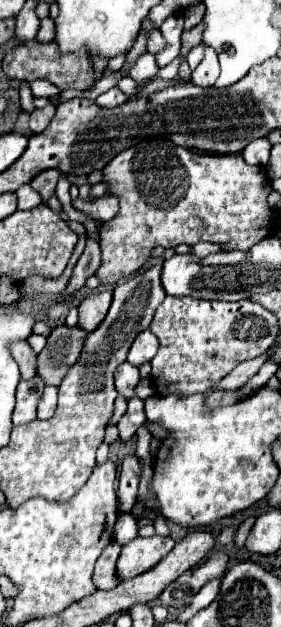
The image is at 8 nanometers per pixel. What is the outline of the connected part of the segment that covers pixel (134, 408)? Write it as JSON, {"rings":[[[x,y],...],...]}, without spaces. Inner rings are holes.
{"rings":[[[131,398],[127,402],[127,412],[123,414],[123,418],[119,420],[117,428],[119,428],[119,438],[121,440],[129,440],[137,428],[145,424],[145,410],[143,410],[143,400],[141,398]]]}

